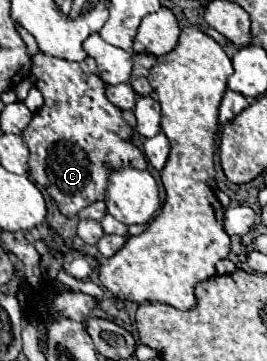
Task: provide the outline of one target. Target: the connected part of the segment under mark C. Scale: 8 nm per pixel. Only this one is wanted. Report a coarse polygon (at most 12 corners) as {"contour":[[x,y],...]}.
{"contour":[[32,58],[44,106],[20,134],[64,216],[146,160],[94,58]]}

